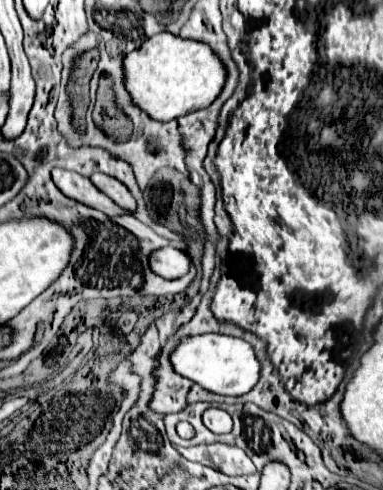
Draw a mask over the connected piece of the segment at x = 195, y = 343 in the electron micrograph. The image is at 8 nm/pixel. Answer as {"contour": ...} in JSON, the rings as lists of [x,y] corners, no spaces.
{"contour":[[[205,333],[205,335],[181,339],[179,345],[171,351],[171,365],[179,375],[219,395],[249,393],[257,385],[259,371],[261,371],[255,351],[247,341],[231,335],[219,335],[219,333]]]}

